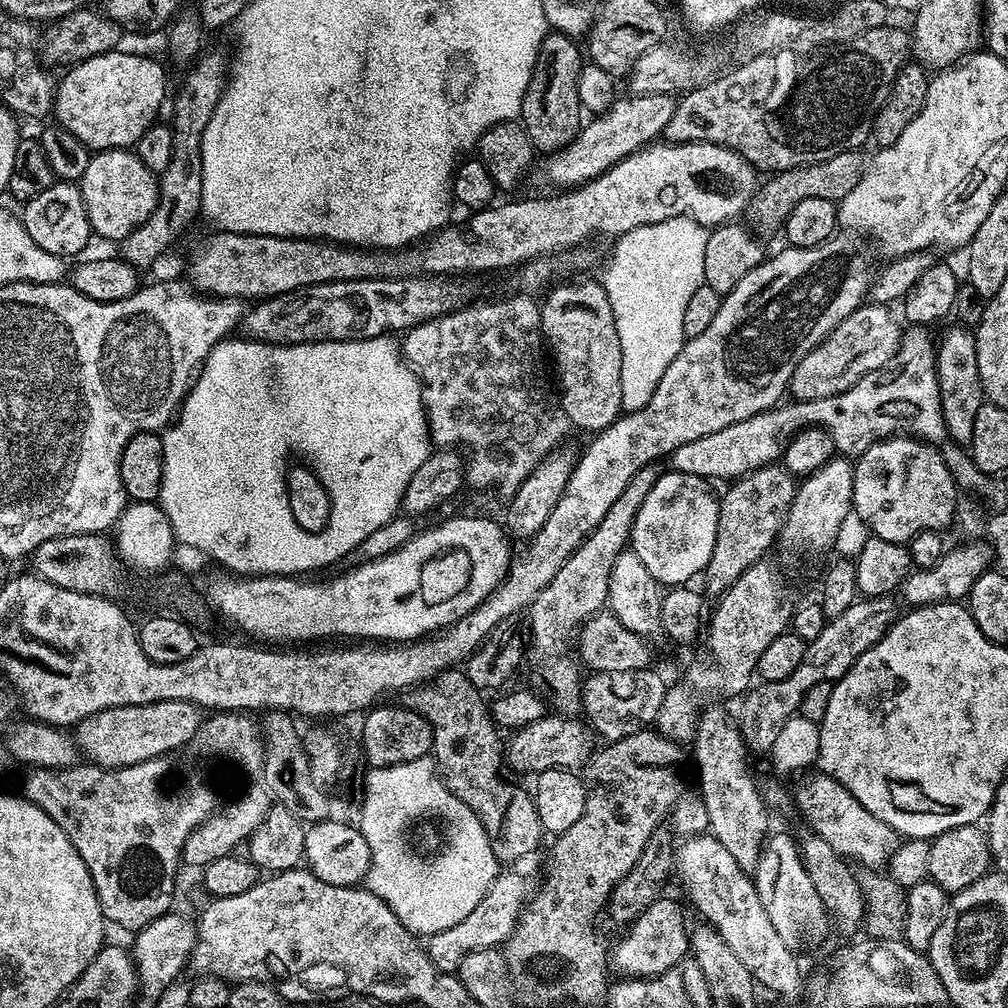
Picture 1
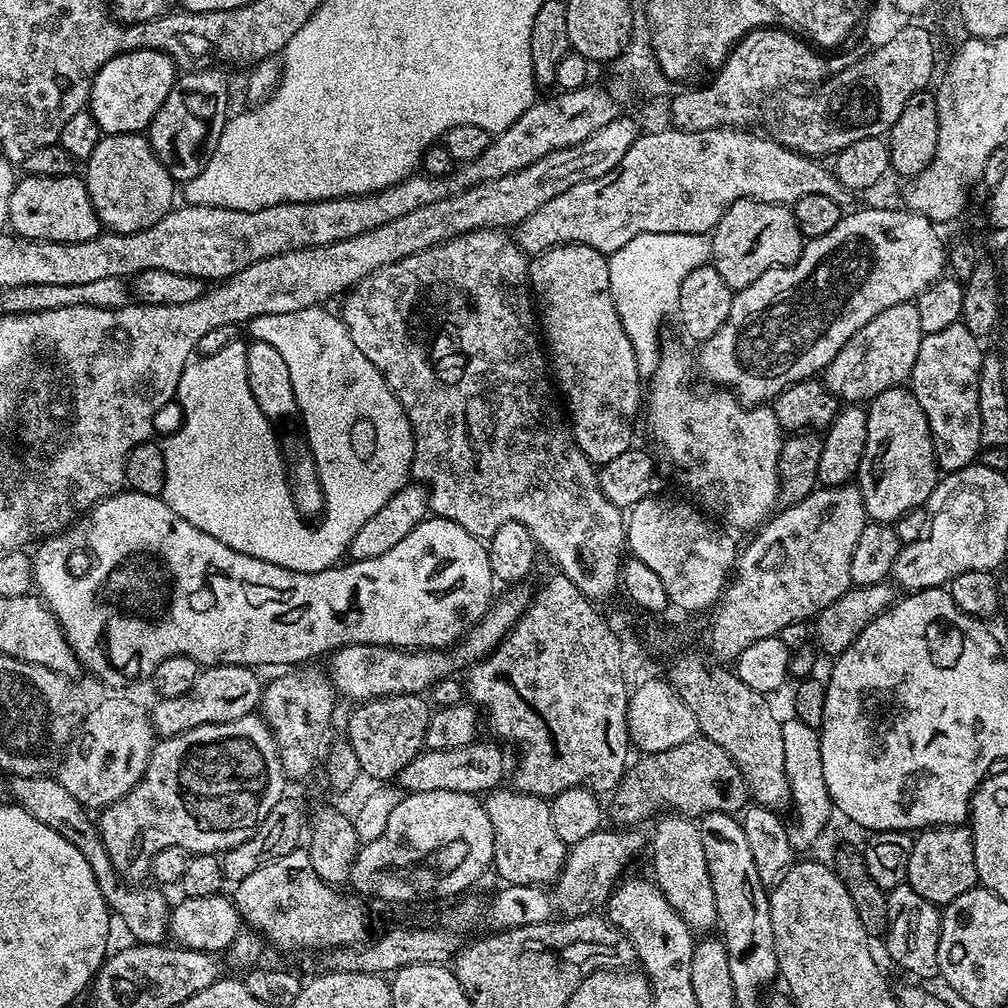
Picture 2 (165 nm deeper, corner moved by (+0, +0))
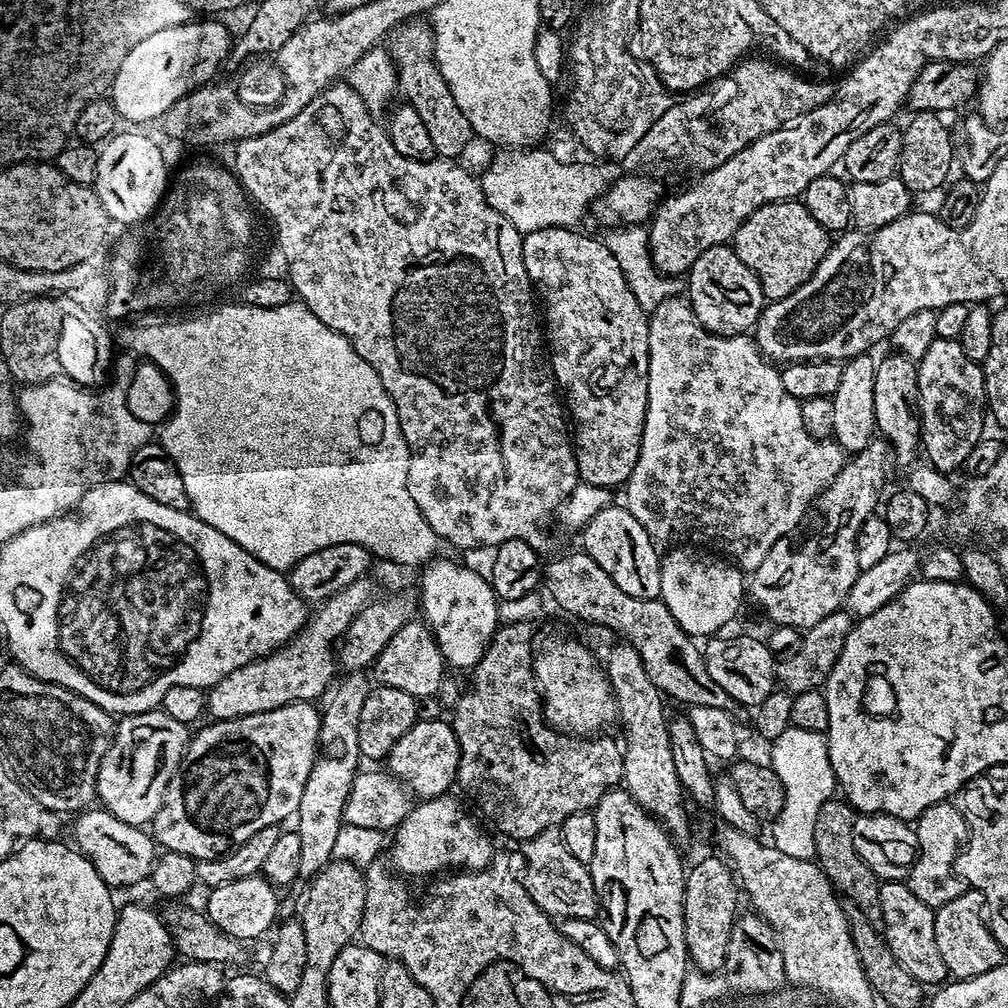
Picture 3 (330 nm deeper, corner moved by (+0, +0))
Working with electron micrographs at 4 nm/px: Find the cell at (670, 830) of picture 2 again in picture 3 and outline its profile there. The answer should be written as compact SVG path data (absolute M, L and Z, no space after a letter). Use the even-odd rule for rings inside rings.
M616 642L616 645L608 652L608 664L606 660L606 671L608 674L608 685L612 688L612 695L616 698L616 714L619 723L624 723L624 740L622 739L624 753L624 778L622 787L624 791L631 794L634 802L638 802L638 806L642 806L642 810L646 810L661 826L668 831L668 835L677 842L683 842L688 836L688 812L684 809L684 800L686 804L686 793L684 787L680 785L678 778L678 770L674 770L674 754L670 754L670 734L668 733L669 713L664 713L665 697L654 686L654 682L650 682L650 674L646 674L646 666L642 666L642 658L638 658L638 650L634 650L634 646L623 642Z

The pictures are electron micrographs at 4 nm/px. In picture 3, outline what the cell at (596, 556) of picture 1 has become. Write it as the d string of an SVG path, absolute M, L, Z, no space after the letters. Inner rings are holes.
M508 622L497 627L488 649L478 657L471 669L472 681L468 684L468 692L466 688L450 716L460 747L456 771L458 788L480 807L481 814L502 835L517 842L555 829L566 818L570 818L570 814L595 809L596 803L624 778L624 753L617 741L616 745L610 737L604 736L608 734L581 738L565 734L546 723L540 689L536 687L532 670L532 627L528 622Z

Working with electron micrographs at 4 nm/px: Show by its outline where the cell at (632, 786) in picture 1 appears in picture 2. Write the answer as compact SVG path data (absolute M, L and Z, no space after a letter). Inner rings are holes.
M697 734L694 738L690 738L690 742L682 742L682 746L670 746L670 750L665 752L649 752L639 758L641 760L637 764L635 761L625 771L624 776L620 779L620 784L610 796L617 818L624 823L621 825L639 825L636 824L639 820L646 819L655 808L660 808L663 804L668 807L665 809L671 810L673 813L693 818L699 818L705 812L736 814L749 807L748 783L742 770L738 770L734 758L730 758L730 754L726 754L726 750L722 750L722 746L718 746L718 742L714 742L710 738Z

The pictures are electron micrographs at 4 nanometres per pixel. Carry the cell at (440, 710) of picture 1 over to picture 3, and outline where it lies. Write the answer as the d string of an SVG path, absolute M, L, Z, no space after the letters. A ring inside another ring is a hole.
M549 830L534 838L523 841L524 864L528 873L522 876L522 883L528 889L530 898L550 918L586 918L596 920L601 909L594 890L589 865L578 862L570 850L560 841L559 831Z

